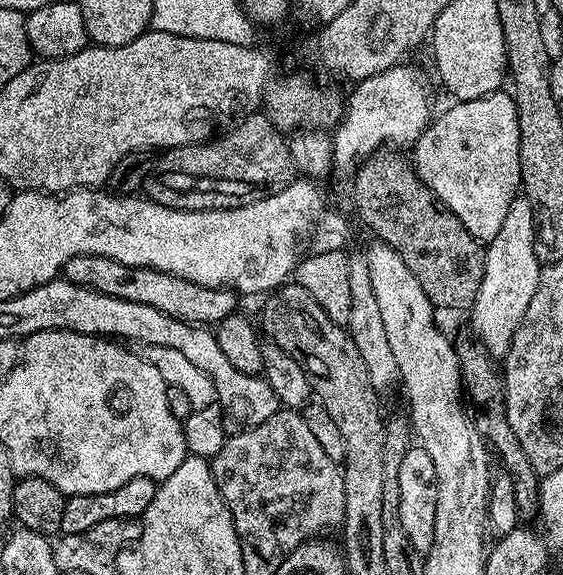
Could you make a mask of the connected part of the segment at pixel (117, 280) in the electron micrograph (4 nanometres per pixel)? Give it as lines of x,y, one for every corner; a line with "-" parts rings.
81,254
68,260
64,277
77,286
86,286
89,290
116,296
120,300
148,304
152,308
160,308
160,312
164,312
176,320
195,324
223,322
229,314
235,313
237,306
234,305
240,301
239,295
230,288
192,284
188,280
165,274
159,270
146,270
143,266
125,266
116,260
95,254

